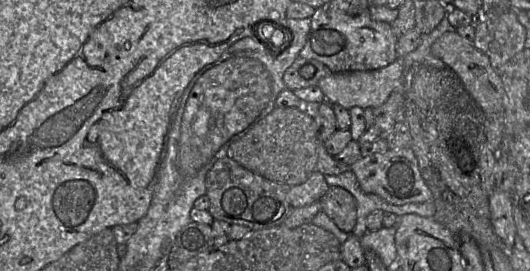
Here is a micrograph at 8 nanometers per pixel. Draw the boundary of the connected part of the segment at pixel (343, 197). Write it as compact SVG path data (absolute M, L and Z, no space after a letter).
M333 186L319 201L321 209L341 230L352 233L357 220L357 202L349 191Z

